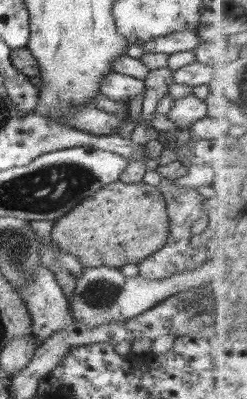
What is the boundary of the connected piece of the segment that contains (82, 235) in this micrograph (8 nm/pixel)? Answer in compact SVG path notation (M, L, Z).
M118 180L100 188L100 192L56 219L51 240L62 251L78 257L86 268L120 269L127 264L138 264L166 244L170 232L166 208L165 198L157 187L142 181L126 183Z

